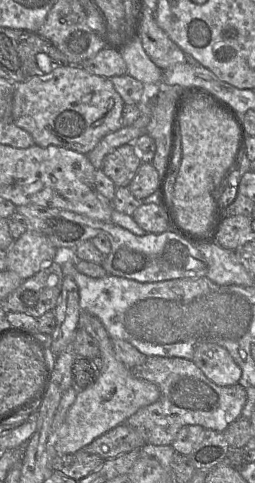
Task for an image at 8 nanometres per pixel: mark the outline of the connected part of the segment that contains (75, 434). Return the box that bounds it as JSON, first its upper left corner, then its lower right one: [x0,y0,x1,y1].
[55,310,160,455]

